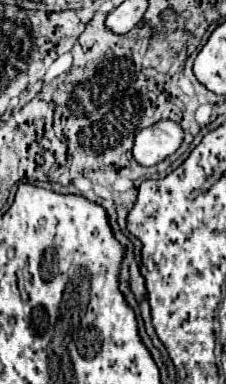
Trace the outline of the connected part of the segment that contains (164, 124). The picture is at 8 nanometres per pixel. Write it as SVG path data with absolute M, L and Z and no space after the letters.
M158 121L142 129L134 139L134 159L142 167L152 167L170 157L182 143L182 129L174 121Z

